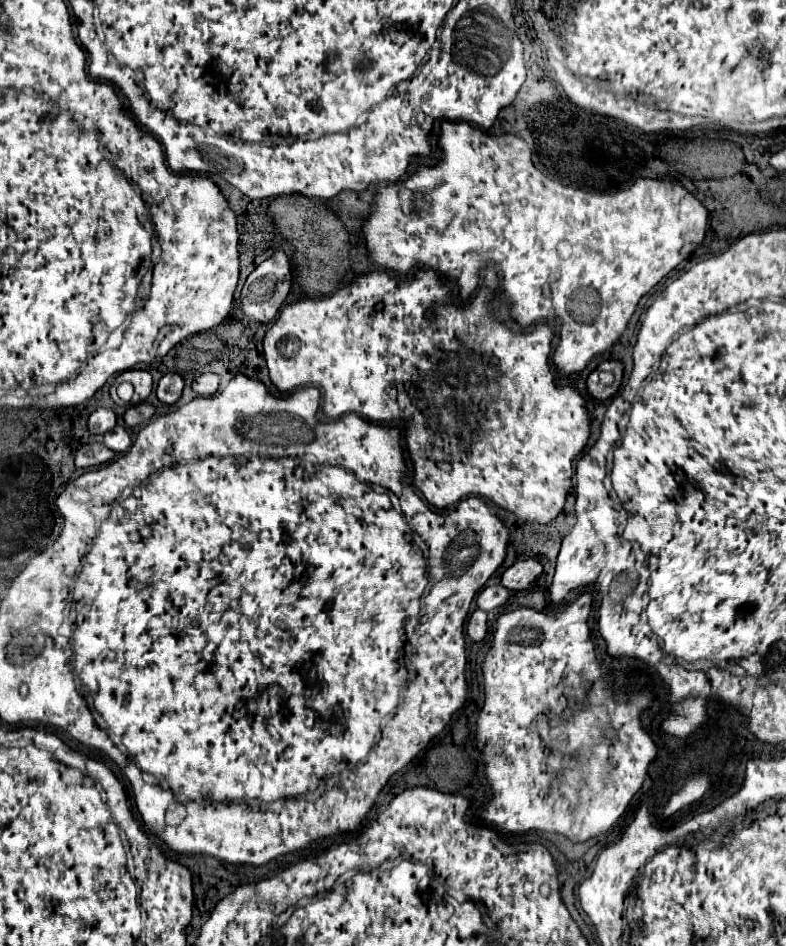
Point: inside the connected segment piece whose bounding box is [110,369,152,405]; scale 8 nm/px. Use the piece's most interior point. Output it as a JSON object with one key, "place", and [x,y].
{"place":[142,380]}

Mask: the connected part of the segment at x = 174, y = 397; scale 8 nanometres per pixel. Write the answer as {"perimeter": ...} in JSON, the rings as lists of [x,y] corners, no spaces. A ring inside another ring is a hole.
{"perimeter":[[[168,373],[164,375],[160,381],[158,381],[158,387],[156,387],[156,395],[162,403],[176,403],[182,395],[182,389],[184,389],[184,379],[182,375],[178,373]]]}

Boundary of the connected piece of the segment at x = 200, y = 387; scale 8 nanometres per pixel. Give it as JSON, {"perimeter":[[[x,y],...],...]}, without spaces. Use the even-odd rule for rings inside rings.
{"perimeter":[[[204,373],[204,375],[198,375],[192,383],[192,389],[198,393],[198,395],[214,395],[218,391],[218,383],[220,383],[220,377],[216,373]]]}

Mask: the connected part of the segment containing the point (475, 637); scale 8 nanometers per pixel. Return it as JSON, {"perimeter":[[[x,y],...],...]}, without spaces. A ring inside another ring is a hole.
{"perimeter":[[[474,609],[470,619],[468,619],[468,625],[466,625],[466,633],[472,641],[484,641],[486,633],[488,633],[488,615],[480,609]]]}

